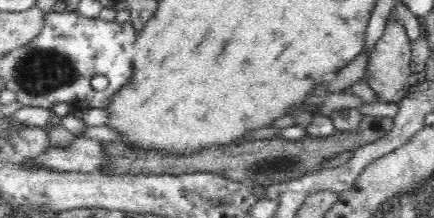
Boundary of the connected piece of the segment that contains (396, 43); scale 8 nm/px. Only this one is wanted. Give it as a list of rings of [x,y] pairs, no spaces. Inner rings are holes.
[[[389,17],[385,25],[384,33],[376,42],[372,50],[368,65],[367,79],[371,89],[375,92],[376,100],[379,102],[395,102],[400,104],[412,88],[409,76],[413,72],[409,69],[412,65],[411,43],[401,21],[397,17]]]

